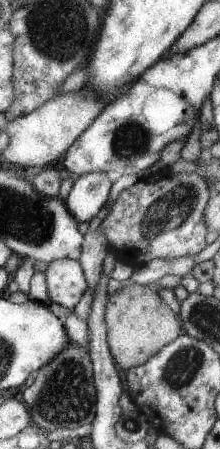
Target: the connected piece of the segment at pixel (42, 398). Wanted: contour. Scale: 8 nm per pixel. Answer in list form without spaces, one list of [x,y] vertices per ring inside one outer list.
[[[69,343],[53,360],[38,370],[38,377],[30,387],[24,387],[25,404],[32,410],[34,424],[46,431],[59,428],[81,428],[94,424],[97,418],[98,386],[92,352],[79,343]]]

